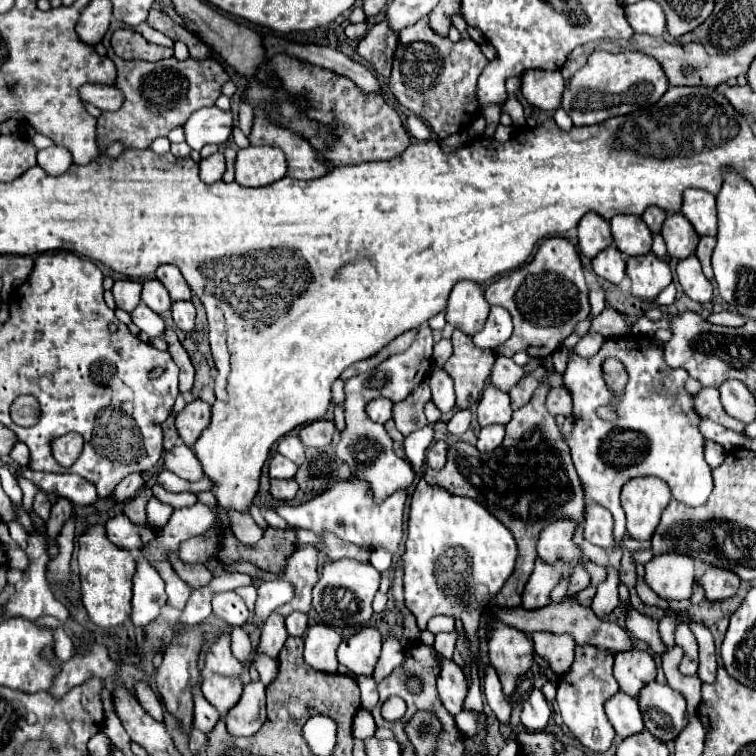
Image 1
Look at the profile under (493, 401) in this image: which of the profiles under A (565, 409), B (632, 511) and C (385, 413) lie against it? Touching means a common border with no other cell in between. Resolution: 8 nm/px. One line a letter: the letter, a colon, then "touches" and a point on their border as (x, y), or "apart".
A: apart
B: apart
C: apart

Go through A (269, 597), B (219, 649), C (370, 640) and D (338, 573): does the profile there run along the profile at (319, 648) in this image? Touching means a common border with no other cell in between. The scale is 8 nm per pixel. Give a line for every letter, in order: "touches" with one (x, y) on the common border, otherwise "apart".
A: apart
B: apart
C: touches (336, 652)
D: touches (328, 625)

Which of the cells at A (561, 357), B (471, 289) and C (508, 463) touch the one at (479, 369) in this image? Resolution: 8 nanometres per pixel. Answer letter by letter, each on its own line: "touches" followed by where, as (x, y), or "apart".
A: apart
B: touches (463, 332)
C: apart

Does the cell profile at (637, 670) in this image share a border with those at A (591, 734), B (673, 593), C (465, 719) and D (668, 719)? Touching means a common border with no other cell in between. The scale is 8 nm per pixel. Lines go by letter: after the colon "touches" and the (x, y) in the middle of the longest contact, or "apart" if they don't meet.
A: touches (613, 674)
B: apart
C: apart
D: touches (644, 685)

